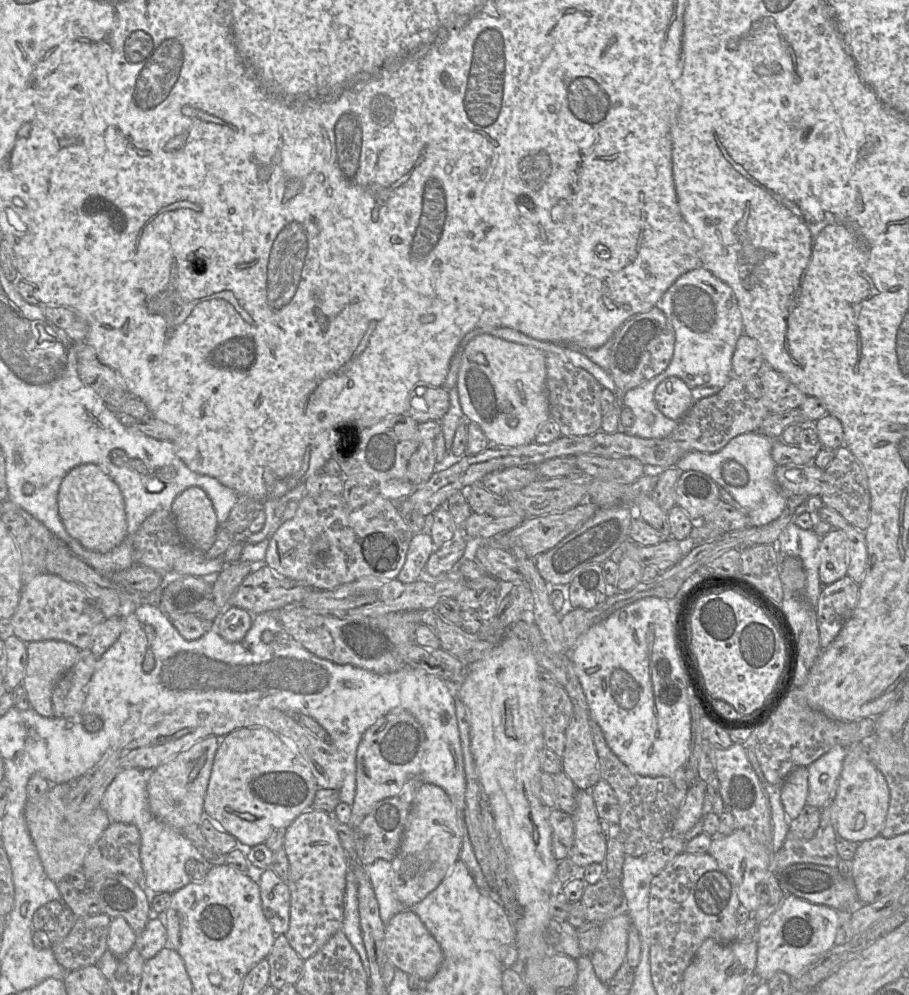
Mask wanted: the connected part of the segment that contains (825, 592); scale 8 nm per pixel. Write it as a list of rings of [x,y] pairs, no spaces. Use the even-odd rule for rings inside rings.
[[[848,575],[823,585],[816,605],[822,649],[828,648],[852,616],[859,598],[859,585]]]

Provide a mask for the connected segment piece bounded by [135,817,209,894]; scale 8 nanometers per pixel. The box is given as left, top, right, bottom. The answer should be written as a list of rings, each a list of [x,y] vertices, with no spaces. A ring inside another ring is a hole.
[[[156,817],[152,819],[136,819],[141,835],[141,863],[144,871],[144,887],[150,894],[171,893],[185,887],[191,882],[185,870],[188,860],[197,860],[209,864],[198,849],[182,834]]]

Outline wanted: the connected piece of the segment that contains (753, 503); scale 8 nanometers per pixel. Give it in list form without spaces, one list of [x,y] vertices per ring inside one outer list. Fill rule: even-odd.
[[[759,431],[747,432],[731,439],[718,452],[689,452],[675,467],[681,471],[696,470],[710,476],[720,487],[721,500],[737,509],[743,508],[751,526],[767,525],[781,515],[788,499],[780,491],[775,477],[778,465],[771,457],[775,440],[781,439],[769,438]]]

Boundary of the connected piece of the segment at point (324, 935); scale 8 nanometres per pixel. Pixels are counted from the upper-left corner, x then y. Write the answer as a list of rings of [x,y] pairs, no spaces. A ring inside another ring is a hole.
[[[309,809],[286,829],[284,850],[289,861],[290,922],[286,938],[305,961],[341,930],[346,875],[350,861],[332,827],[332,814]]]

